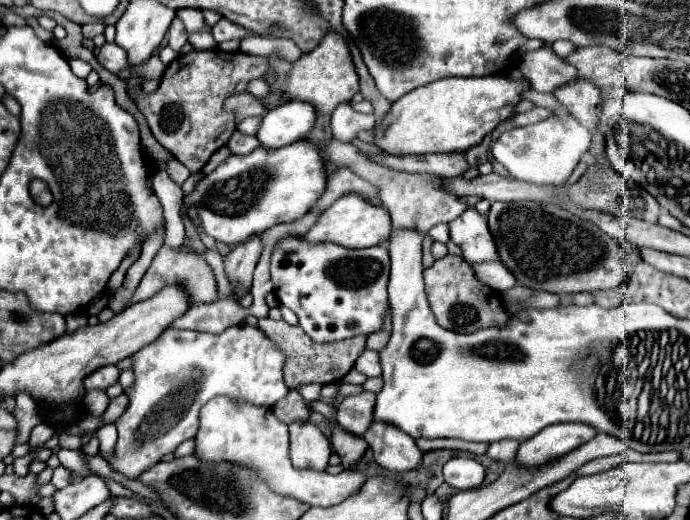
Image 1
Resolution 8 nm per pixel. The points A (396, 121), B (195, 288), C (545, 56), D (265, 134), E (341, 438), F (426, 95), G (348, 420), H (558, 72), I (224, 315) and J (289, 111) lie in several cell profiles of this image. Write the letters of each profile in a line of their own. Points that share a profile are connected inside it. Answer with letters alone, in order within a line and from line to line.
A F
B
C H
D J
E
G
I

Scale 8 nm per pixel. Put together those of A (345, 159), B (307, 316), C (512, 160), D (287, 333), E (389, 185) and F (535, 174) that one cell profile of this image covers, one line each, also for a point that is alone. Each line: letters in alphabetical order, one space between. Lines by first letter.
A E
B
C F
D

